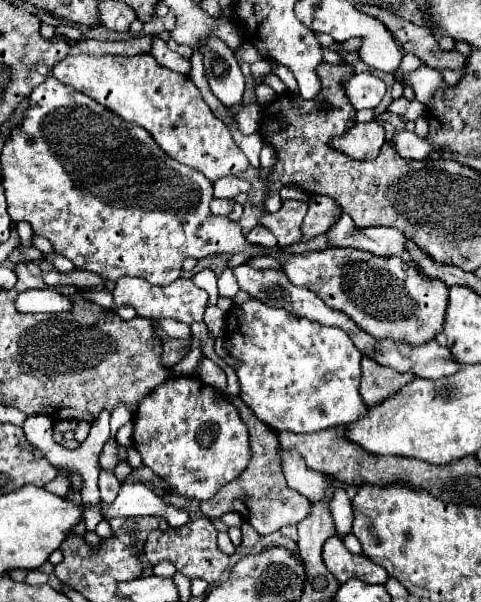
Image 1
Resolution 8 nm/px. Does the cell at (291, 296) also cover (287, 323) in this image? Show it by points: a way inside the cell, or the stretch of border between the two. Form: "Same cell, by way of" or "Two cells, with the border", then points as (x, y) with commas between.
Two cells, with the border (263, 303), (267, 303), (270, 307), (286, 309), (286, 311), (298, 317), (305, 317), (310, 319), (310, 321), (316, 321)

